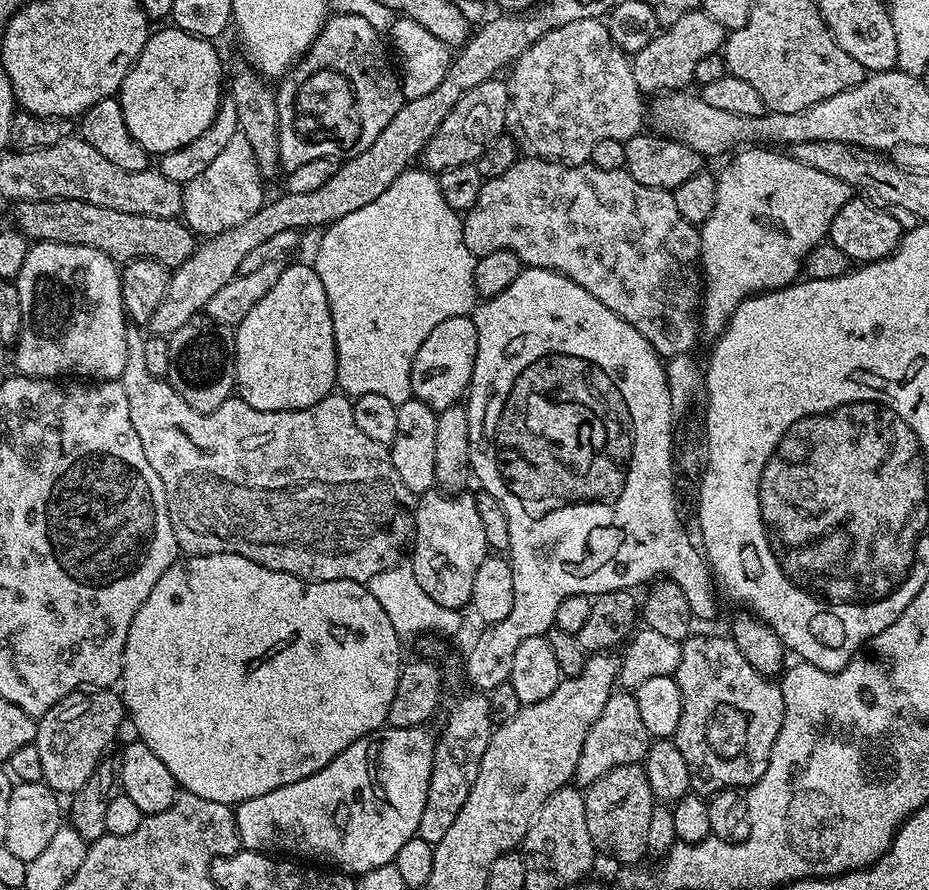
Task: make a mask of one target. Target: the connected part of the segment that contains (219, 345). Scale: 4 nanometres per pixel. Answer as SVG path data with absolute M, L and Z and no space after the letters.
M197 318L186 322L186 326L167 337L167 341L170 366L166 380L187 404L199 412L213 412L222 406L222 402L233 399L236 387L236 342L229 325Z

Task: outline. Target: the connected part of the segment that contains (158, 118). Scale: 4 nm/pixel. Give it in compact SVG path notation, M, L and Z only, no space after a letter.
M167 26L161 32L153 31L148 37L146 46L133 62L132 69L122 82L118 99L122 106L122 114L126 118L126 126L130 126L130 134L138 138L138 142L150 154L173 152L186 142L194 142L210 122L214 122L214 114L220 109L220 83L225 83L226 72L220 65L220 56L216 53L216 44L202 36L191 36L178 27Z

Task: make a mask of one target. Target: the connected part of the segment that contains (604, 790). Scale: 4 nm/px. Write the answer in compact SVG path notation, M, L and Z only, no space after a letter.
M643 763L614 766L614 770L599 776L595 782L587 785L584 792L584 805L586 806L586 830L590 830L590 842L601 857L609 856L620 864L636 864L643 856L649 855L647 838L654 799Z

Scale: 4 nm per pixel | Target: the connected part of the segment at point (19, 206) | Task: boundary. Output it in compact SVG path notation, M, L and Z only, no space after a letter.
M17 200L11 205L16 231L30 242L81 244L102 250L111 260L157 260L174 270L192 256L198 243L197 233L179 219L154 218L150 214L126 214L106 206L77 200Z

